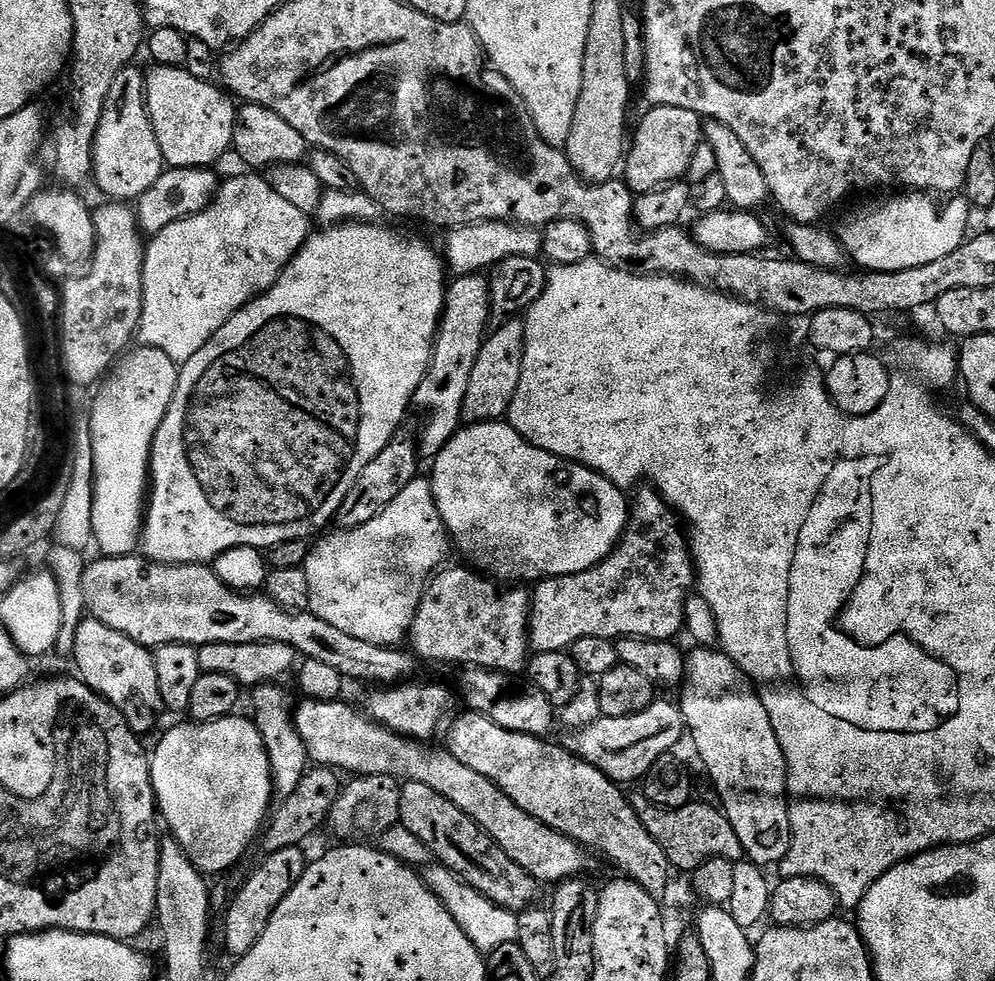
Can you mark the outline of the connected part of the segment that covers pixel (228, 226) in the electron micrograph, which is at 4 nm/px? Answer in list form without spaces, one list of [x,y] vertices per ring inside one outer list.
[[[248,175],[252,176],[225,179],[206,210],[182,218],[151,237],[144,262],[144,301],[138,340],[143,347],[162,350],[178,366],[194,358],[234,314],[274,287],[286,266],[308,241],[309,213],[286,202],[263,175]]]

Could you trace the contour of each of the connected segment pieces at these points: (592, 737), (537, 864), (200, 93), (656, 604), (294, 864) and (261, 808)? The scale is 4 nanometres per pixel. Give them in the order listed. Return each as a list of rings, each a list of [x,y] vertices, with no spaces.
[[[657,698],[650,707],[636,715],[622,718],[601,717],[598,722],[588,727],[567,731],[561,747],[574,753],[580,760],[586,761],[607,777],[619,784],[641,781],[653,768],[656,760],[664,754],[671,753],[676,742],[686,732],[684,716],[679,707],[668,700]]]
[[[301,699],[295,705],[296,729],[298,734],[302,734],[302,742],[306,742],[308,759],[313,765],[358,776],[386,774],[395,776],[401,782],[413,780],[422,782],[422,786],[430,786],[430,790],[438,790],[438,794],[442,794],[442,798],[454,802],[454,806],[458,806],[458,810],[462,810],[462,814],[474,818],[474,822],[478,822],[478,826],[482,826],[482,830],[486,830],[486,834],[490,834],[490,838],[494,838],[494,842],[498,842],[498,846],[502,846],[502,850],[506,850],[506,854],[510,854],[510,858],[514,862],[518,862],[518,866],[522,866],[522,870],[526,870],[534,879],[539,880],[541,885],[556,886],[565,880],[579,877],[583,873],[580,871],[587,866],[589,856],[585,849],[581,848],[576,841],[571,840],[569,836],[563,836],[558,830],[538,822],[538,818],[526,814],[526,810],[519,808],[498,785],[490,782],[490,778],[485,778],[482,774],[470,770],[470,766],[462,766],[462,762],[458,762],[458,758],[454,758],[454,754],[450,754],[447,747],[430,748],[432,746],[429,743],[399,736],[391,728],[372,719],[361,709],[360,713],[358,709],[351,708],[350,705],[344,703],[340,700],[318,702],[317,700]]]
[[[162,66],[149,67],[144,77],[144,89],[148,99],[150,122],[162,150],[162,158],[168,168],[212,168],[232,148],[237,105],[227,91],[215,88],[215,83],[199,80],[188,69]]]
[[[644,486],[637,494],[636,500],[630,504],[630,523],[628,531],[624,534],[624,539],[616,545],[612,555],[608,556],[598,566],[594,566],[585,572],[578,574],[566,574],[565,576],[550,576],[546,580],[541,580],[531,589],[532,597],[532,619],[530,621],[530,648],[533,653],[538,652],[563,652],[571,649],[578,638],[606,638],[607,640],[625,640],[626,638],[642,638],[643,640],[670,640],[675,641],[676,635],[684,632],[684,615],[686,614],[686,604],[688,597],[693,595],[694,589],[698,584],[696,566],[692,558],[689,537],[686,535],[685,525],[681,517],[671,504],[667,504],[660,493],[651,486]]]
[[[303,847],[287,848],[277,852],[267,853],[264,861],[256,870],[241,883],[236,889],[224,915],[224,948],[232,955],[239,958],[250,954],[254,946],[258,946],[258,938],[262,938],[262,930],[270,926],[270,918],[274,918],[274,910],[282,906],[282,898],[294,890],[298,878],[307,870],[310,863],[309,857],[304,857]]]
[[[240,715],[224,716],[205,724],[180,724],[157,742],[156,753],[153,751],[150,756],[159,815],[167,829],[169,826],[172,830],[171,837],[179,841],[194,866],[205,874],[224,874],[235,869],[232,867],[243,858],[252,839],[261,835],[262,825],[274,804],[272,771],[262,734],[249,717],[247,720]]]

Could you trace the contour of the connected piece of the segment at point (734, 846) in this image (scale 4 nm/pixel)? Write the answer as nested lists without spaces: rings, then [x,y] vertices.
[[[643,794],[633,795],[631,801],[632,808],[638,814],[642,826],[646,826],[654,842],[662,846],[669,865],[673,869],[681,868],[685,874],[691,874],[698,866],[702,866],[702,862],[710,858],[721,856],[733,862],[745,859],[742,842],[738,842],[738,834],[734,826],[719,807],[691,802],[681,808],[661,808]]]

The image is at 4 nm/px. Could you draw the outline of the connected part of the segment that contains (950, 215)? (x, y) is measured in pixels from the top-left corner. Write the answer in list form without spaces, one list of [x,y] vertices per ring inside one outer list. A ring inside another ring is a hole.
[[[915,190],[896,194],[893,200],[881,204],[868,204],[852,212],[838,227],[840,245],[853,265],[869,272],[893,272],[910,270],[910,266],[926,266],[926,262],[938,262],[946,254],[954,254],[962,246],[968,232],[967,199],[952,198],[948,209],[940,213],[931,195]],[[960,199],[960,200],[956,200]],[[968,232],[968,233],[967,233]]]

